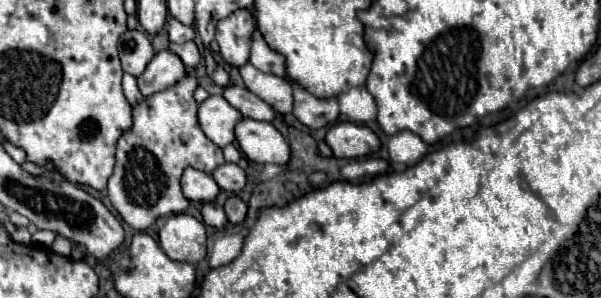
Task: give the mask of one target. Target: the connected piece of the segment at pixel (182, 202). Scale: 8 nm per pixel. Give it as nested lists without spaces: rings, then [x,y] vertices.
[[[189,69],[187,77],[177,85],[141,101],[133,107],[133,127],[125,131],[117,143],[115,171],[109,177],[107,193],[123,221],[137,231],[147,231],[159,217],[177,215],[189,207],[189,199],[183,195],[179,185],[187,167],[213,173],[225,163],[221,147],[209,141],[199,125],[199,105],[193,99],[195,87],[195,69]]]

